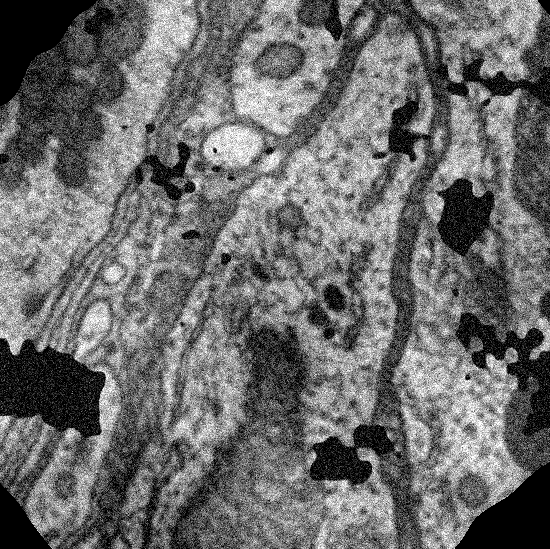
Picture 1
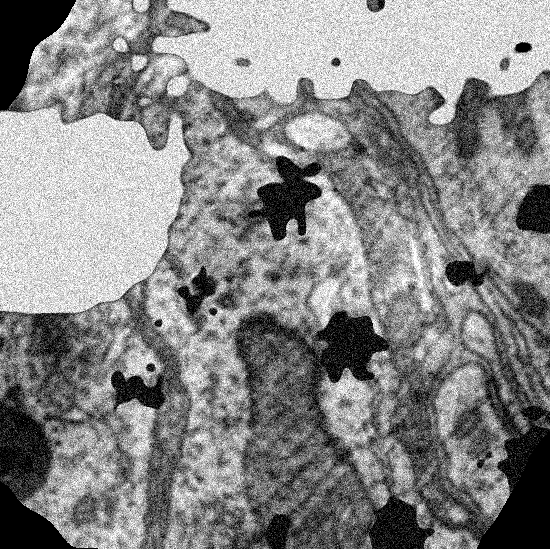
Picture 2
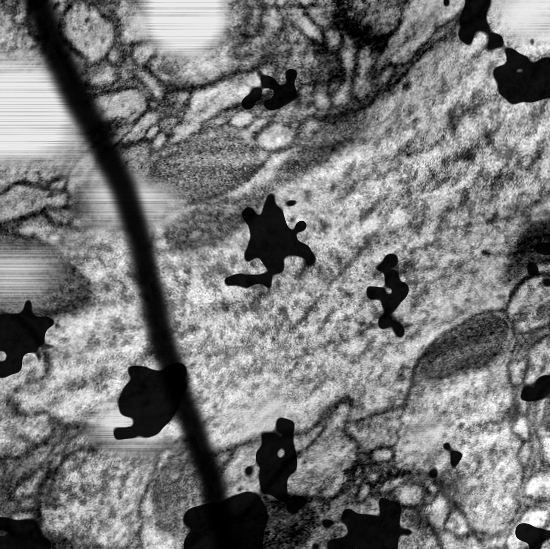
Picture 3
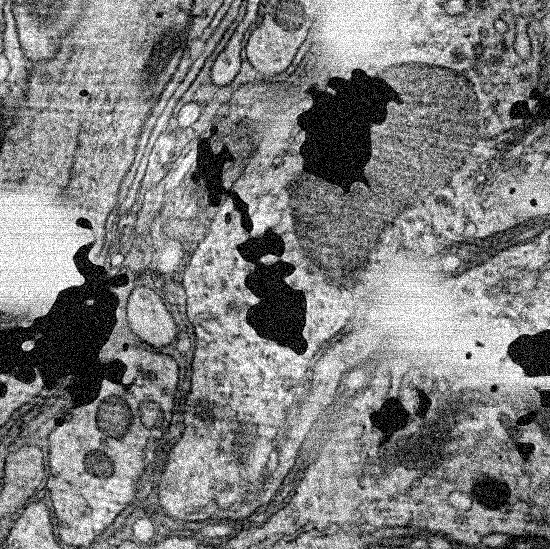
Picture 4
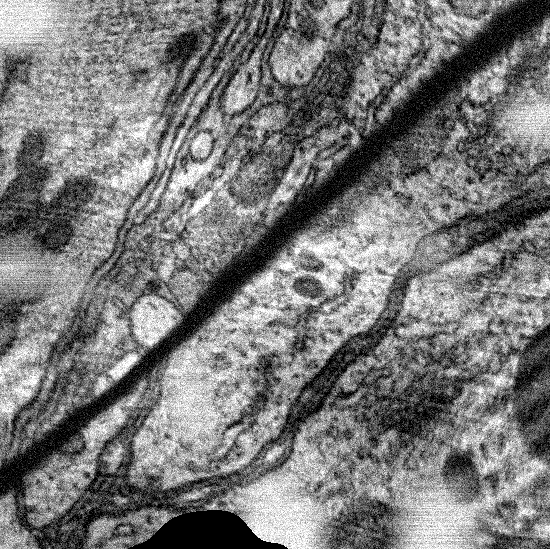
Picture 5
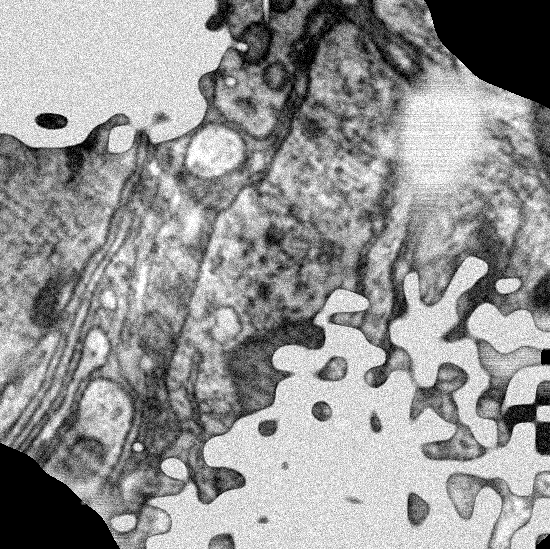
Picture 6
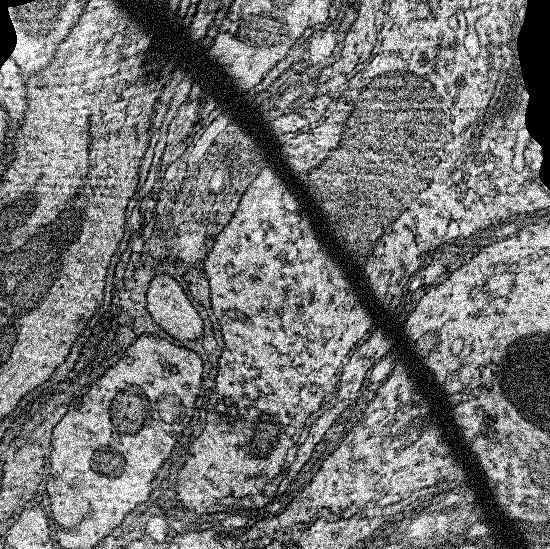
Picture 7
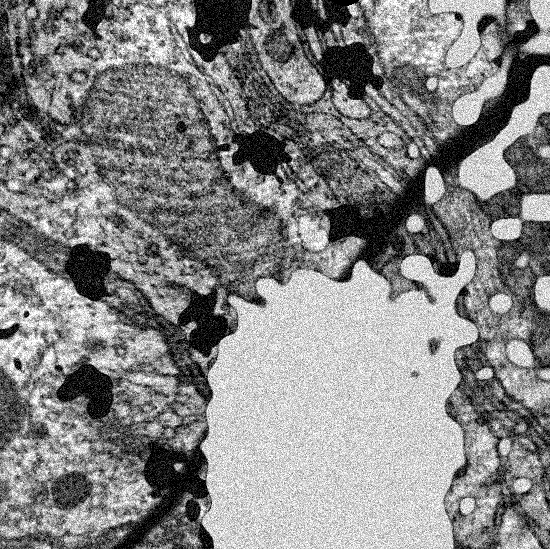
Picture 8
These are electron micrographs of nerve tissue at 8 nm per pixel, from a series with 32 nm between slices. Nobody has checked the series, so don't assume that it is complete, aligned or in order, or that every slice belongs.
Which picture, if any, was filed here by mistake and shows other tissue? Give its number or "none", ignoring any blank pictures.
3

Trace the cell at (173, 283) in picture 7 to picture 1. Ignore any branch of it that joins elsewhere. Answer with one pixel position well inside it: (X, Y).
(232, 146)

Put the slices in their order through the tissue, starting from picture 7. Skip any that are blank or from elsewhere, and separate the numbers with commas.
7, 4, 6, 8, 2, 5, 1

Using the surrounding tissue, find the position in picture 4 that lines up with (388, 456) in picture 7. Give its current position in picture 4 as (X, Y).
(366, 482)

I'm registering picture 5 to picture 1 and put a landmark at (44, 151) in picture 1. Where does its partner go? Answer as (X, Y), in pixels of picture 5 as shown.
(47, 183)

